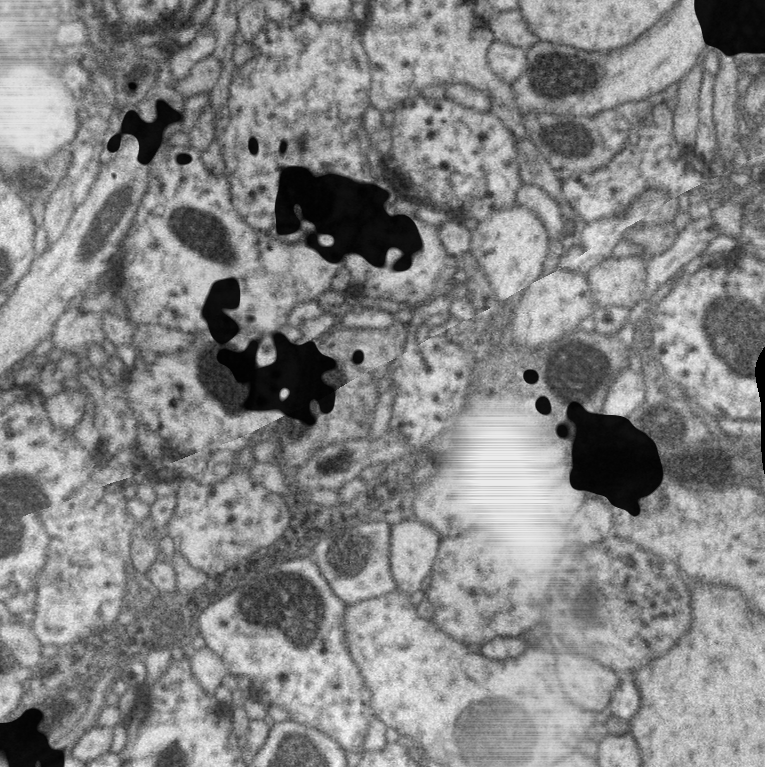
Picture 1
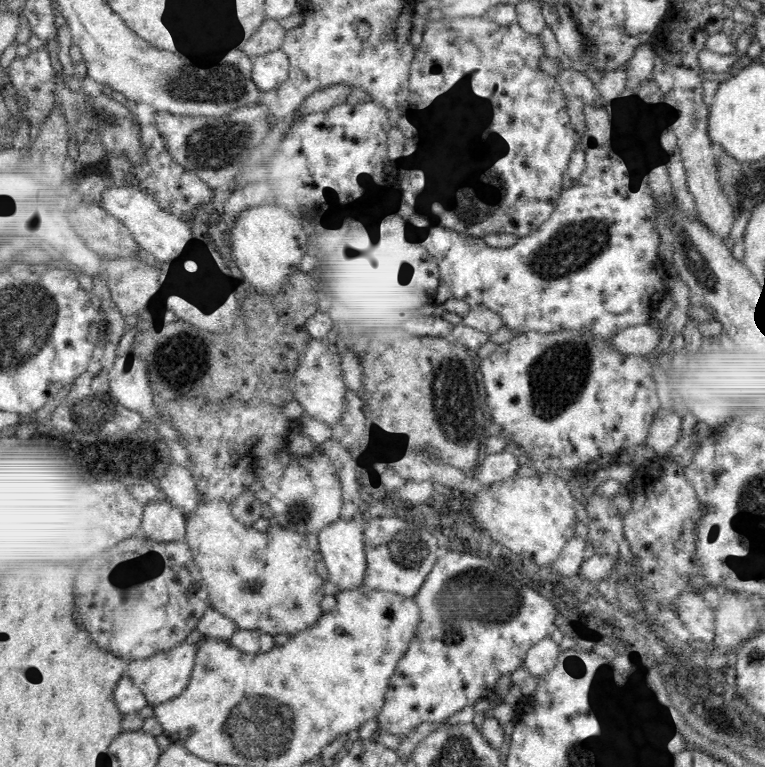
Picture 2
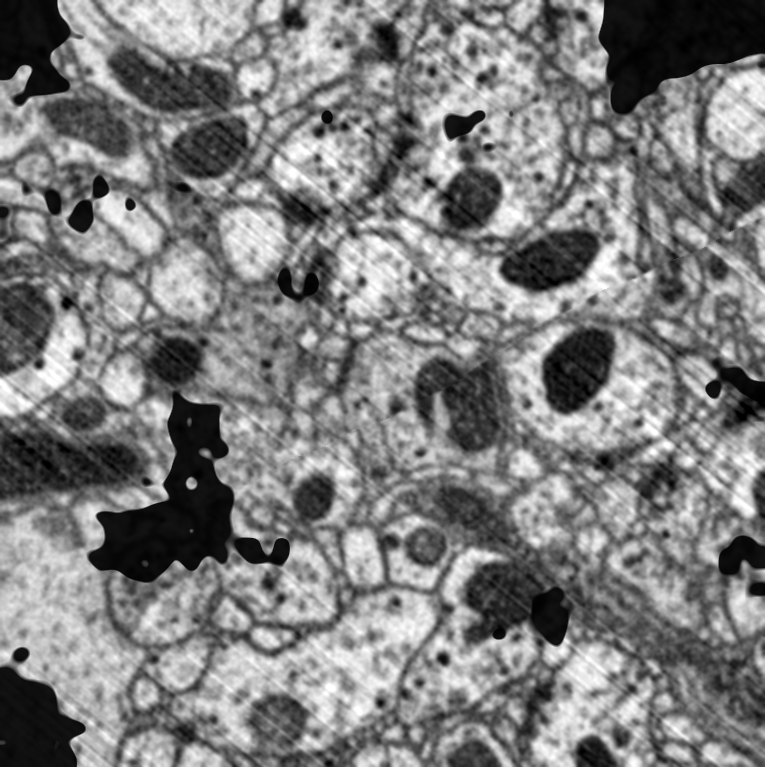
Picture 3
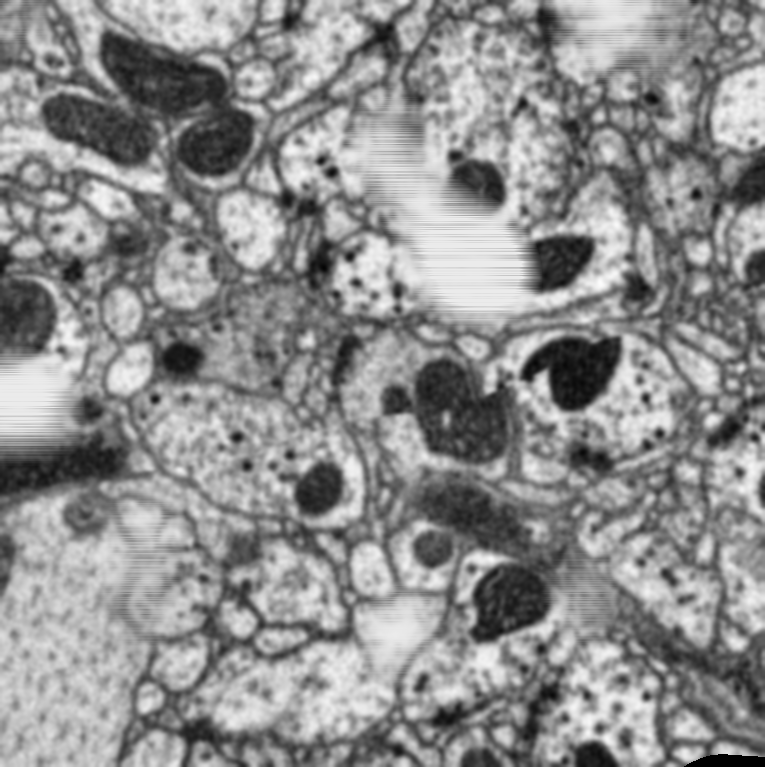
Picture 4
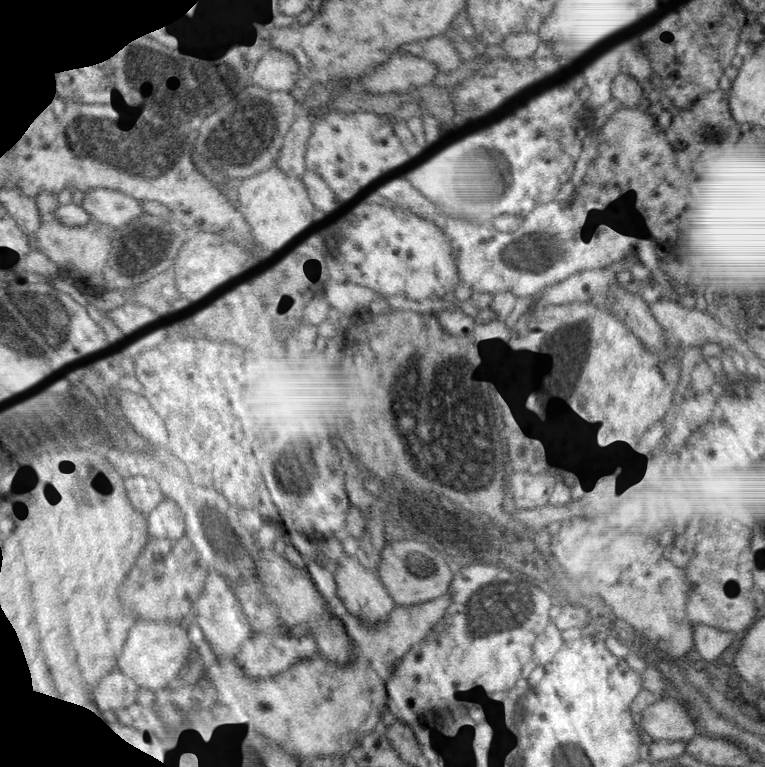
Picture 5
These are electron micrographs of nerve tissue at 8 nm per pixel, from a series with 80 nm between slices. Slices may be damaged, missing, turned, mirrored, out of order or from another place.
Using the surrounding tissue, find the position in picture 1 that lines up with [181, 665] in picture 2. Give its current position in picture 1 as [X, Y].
[568, 672]

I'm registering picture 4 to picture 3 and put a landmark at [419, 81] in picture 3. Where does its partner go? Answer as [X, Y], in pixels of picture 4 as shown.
[418, 79]

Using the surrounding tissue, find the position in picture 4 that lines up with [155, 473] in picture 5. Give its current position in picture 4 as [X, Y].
[163, 498]

